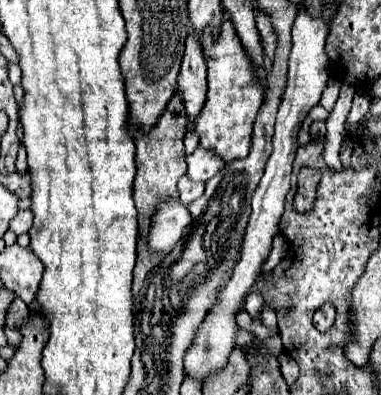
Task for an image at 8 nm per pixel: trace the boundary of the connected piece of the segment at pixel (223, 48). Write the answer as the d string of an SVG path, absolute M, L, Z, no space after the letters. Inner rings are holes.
M228 20L222 22L218 38L204 34L200 44L208 64L208 94L206 104L194 122L194 132L200 136L200 146L220 154L224 162L246 158L250 150L254 120L264 100L264 90L260 88L254 66L250 64L240 38L236 36L236 30Z

